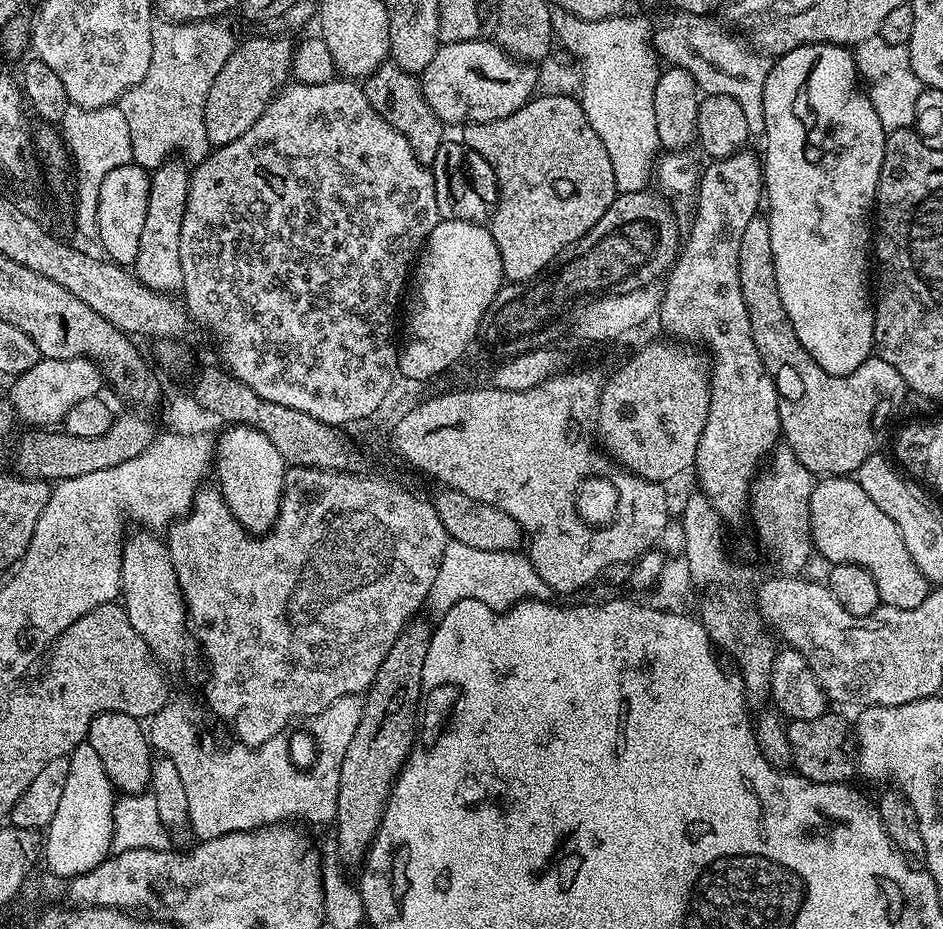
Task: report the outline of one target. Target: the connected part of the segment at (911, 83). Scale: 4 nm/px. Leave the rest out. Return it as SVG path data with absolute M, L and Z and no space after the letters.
M880 35L866 38L866 42L855 45L856 71L859 72L863 87L870 102L874 106L874 114L878 114L878 122L882 122L885 133L903 128L912 128L916 123L914 106L918 106L918 94L922 85L918 74L910 66L910 54L902 45L891 45Z

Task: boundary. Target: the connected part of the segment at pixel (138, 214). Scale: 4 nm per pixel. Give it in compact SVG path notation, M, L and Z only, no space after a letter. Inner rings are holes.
M131 162L118 166L106 174L98 193L98 244L104 247L103 255L121 266L135 265L138 258L138 241L142 238L142 225L146 222L146 202L150 198L150 176L139 164Z

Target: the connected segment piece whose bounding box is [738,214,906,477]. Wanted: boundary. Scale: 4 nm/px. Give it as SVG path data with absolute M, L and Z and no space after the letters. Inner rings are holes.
M758 214L751 220L746 225L746 231L742 234L742 242L738 246L738 282L742 286L742 298L746 302L746 314L750 314L750 334L754 334L754 346L758 346L758 354L762 358L766 370L772 376L776 393L780 399L780 431L787 447L791 448L792 452L795 453L798 460L802 462L802 466L806 466L806 470L819 474L821 477L854 474L862 466L862 462L866 462L866 458L873 456L879 449L876 447L880 444L880 435L883 434L884 427L888 424L888 419L891 418L892 412L894 416L894 413L899 409L900 403L903 402L906 385L902 374L898 374L898 370L894 370L894 366L890 366L890 362L879 358L870 358L866 362L862 362L862 366L858 366L858 370L854 370L845 376L830 374L826 370L822 370L822 366L818 366L818 362L814 362L814 358L808 353L806 346L802 346L802 342L798 342L798 334L794 334L794 326L786 314L786 306L782 306L782 298L778 294L778 278L774 270L774 250L770 246L770 226L763 215Z

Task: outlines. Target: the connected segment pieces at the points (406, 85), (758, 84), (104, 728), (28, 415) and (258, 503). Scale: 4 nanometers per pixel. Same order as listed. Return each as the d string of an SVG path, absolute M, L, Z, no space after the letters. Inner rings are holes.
M385 62L381 68L374 70L362 84L366 98L394 130L398 130L410 142L410 150L418 158L418 162L431 166L434 154L438 154L438 146L442 146L446 139L446 126L430 110L424 101L424 94L420 91L420 81L415 75L402 70L397 64Z
M679 11L674 15L676 16L666 26L657 27L653 31L651 42L657 57L671 67L686 70L703 95L733 97L746 114L749 135L761 135L764 123L764 90L773 59L753 49L738 46L716 23L711 23L706 14Z
M99 712L90 722L86 743L94 746L98 758L102 758L102 767L110 778L113 789L124 794L144 794L152 783L152 762L154 749L150 743L149 733L139 719L130 714L117 712Z
M85 356L65 360L41 358L33 368L15 377L11 384L7 403L19 419L21 416L26 423L36 424L32 426L56 426L63 421L70 406L75 406L85 398L100 396L100 387L105 387L106 376L93 360Z
M232 424L220 440L214 444L214 476L218 481L220 492L224 496L230 514L236 521L253 534L269 532L273 522L278 518L280 499L284 493L284 473L286 461L278 454L274 442L266 438L257 428L249 424Z

